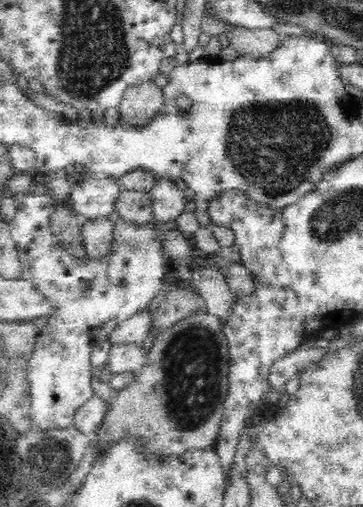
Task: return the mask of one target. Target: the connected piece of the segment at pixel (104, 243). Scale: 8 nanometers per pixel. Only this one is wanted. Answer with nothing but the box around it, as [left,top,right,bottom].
[81,215,116,256]

